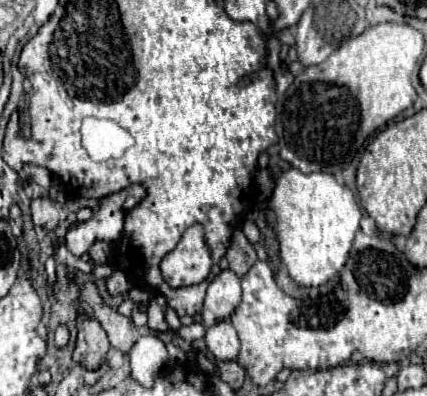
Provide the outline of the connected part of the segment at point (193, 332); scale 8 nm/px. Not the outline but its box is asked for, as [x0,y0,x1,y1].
[177,323,205,343]

